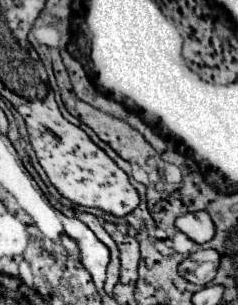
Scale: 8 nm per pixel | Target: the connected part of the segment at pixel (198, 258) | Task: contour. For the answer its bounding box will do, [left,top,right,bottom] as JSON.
[179,249,219,285]

